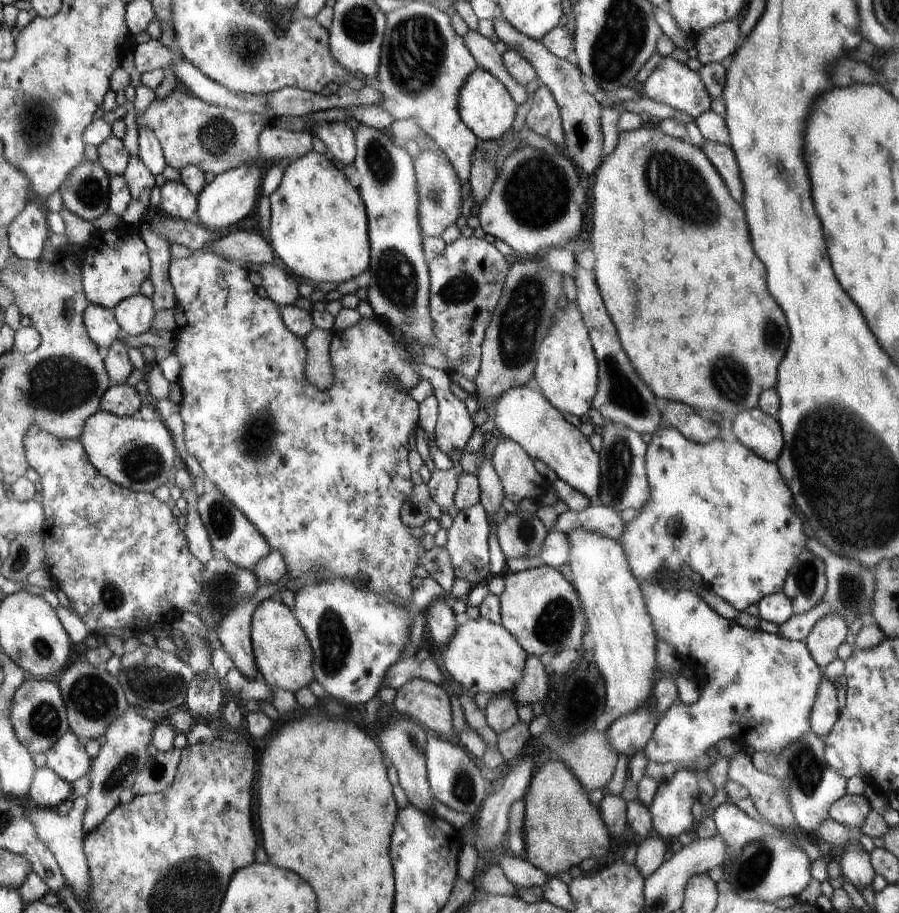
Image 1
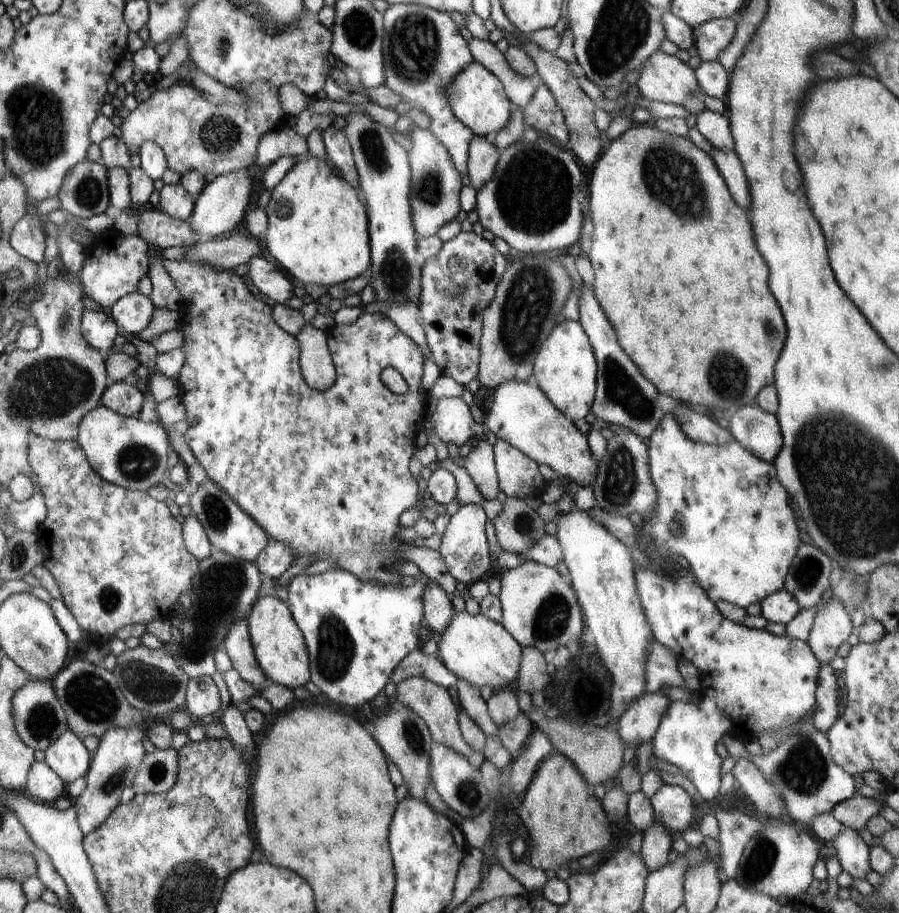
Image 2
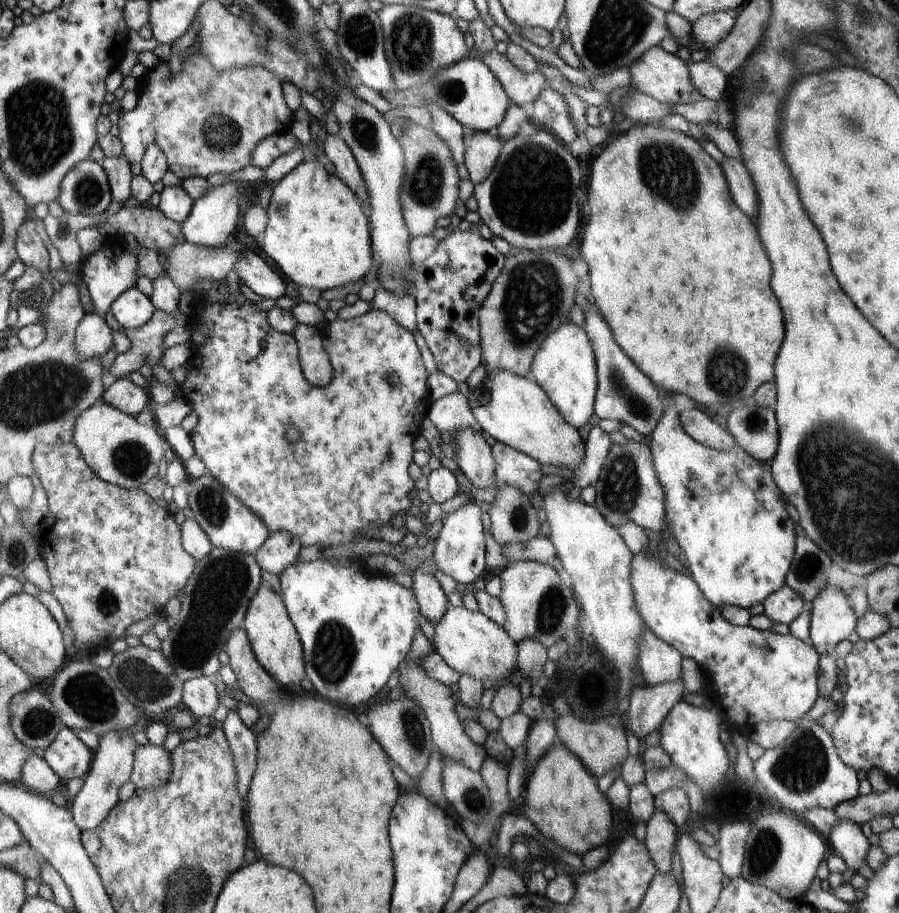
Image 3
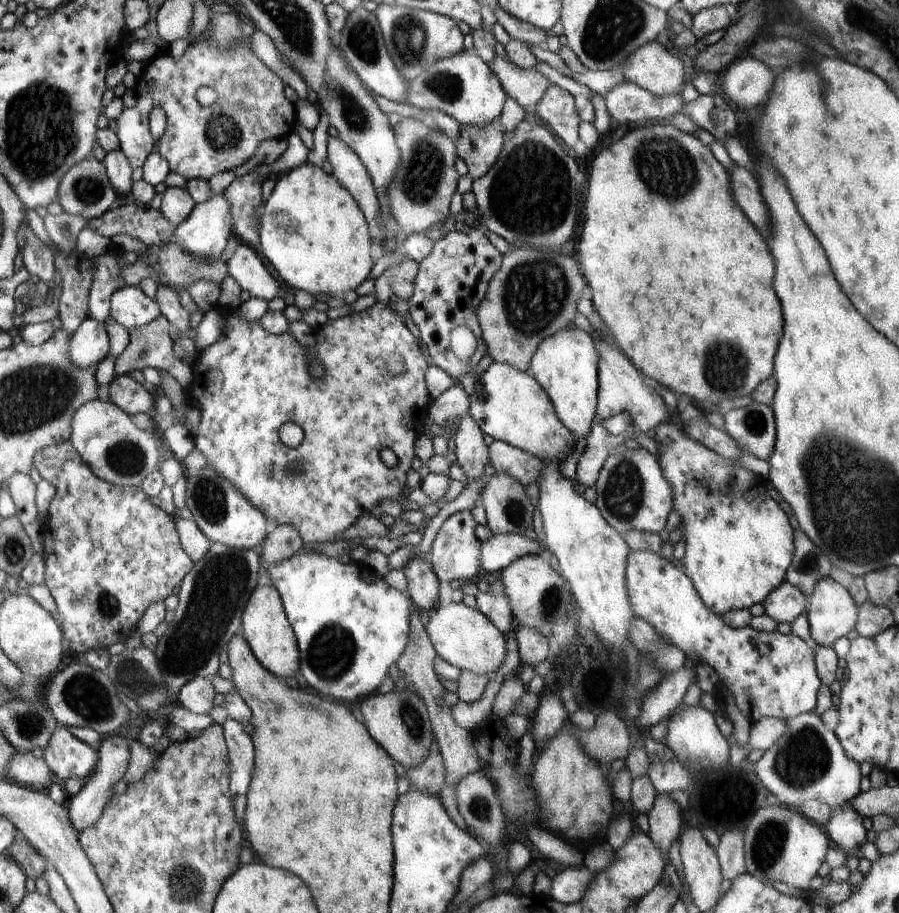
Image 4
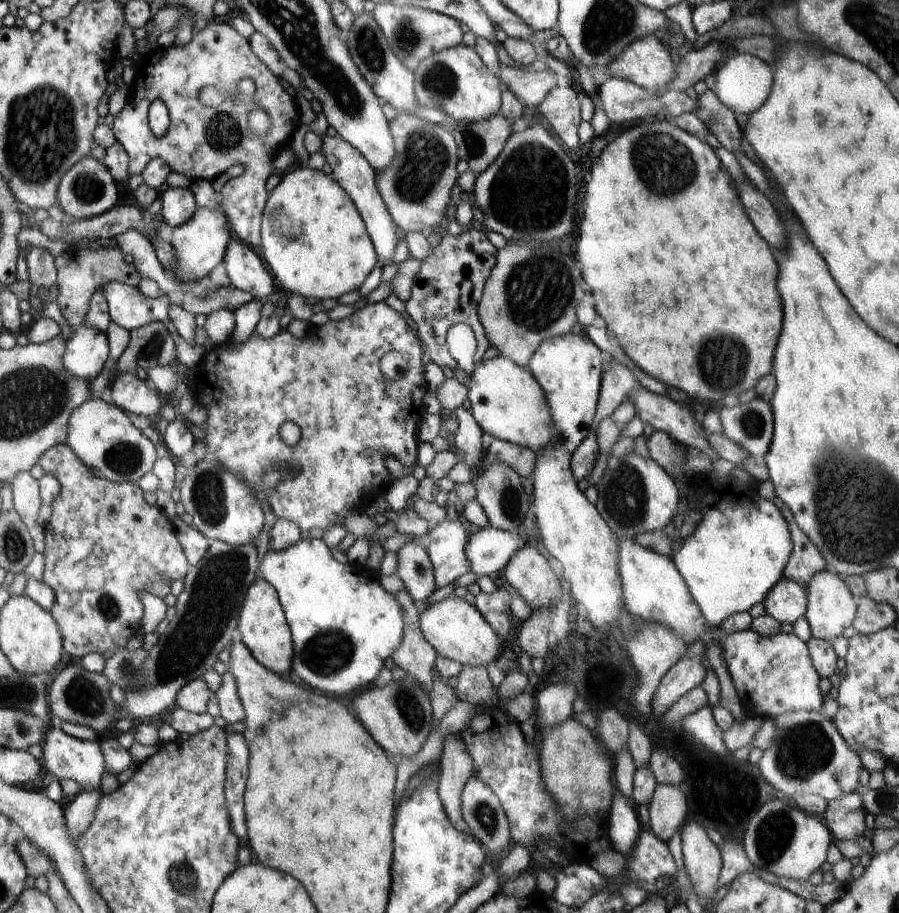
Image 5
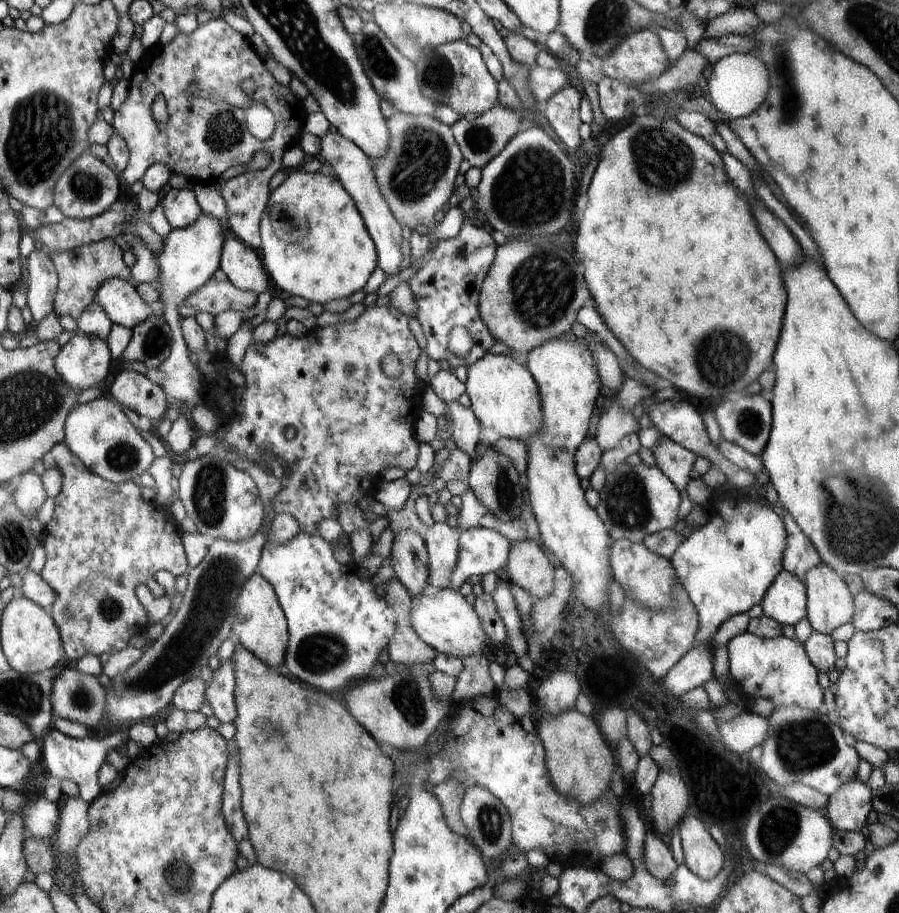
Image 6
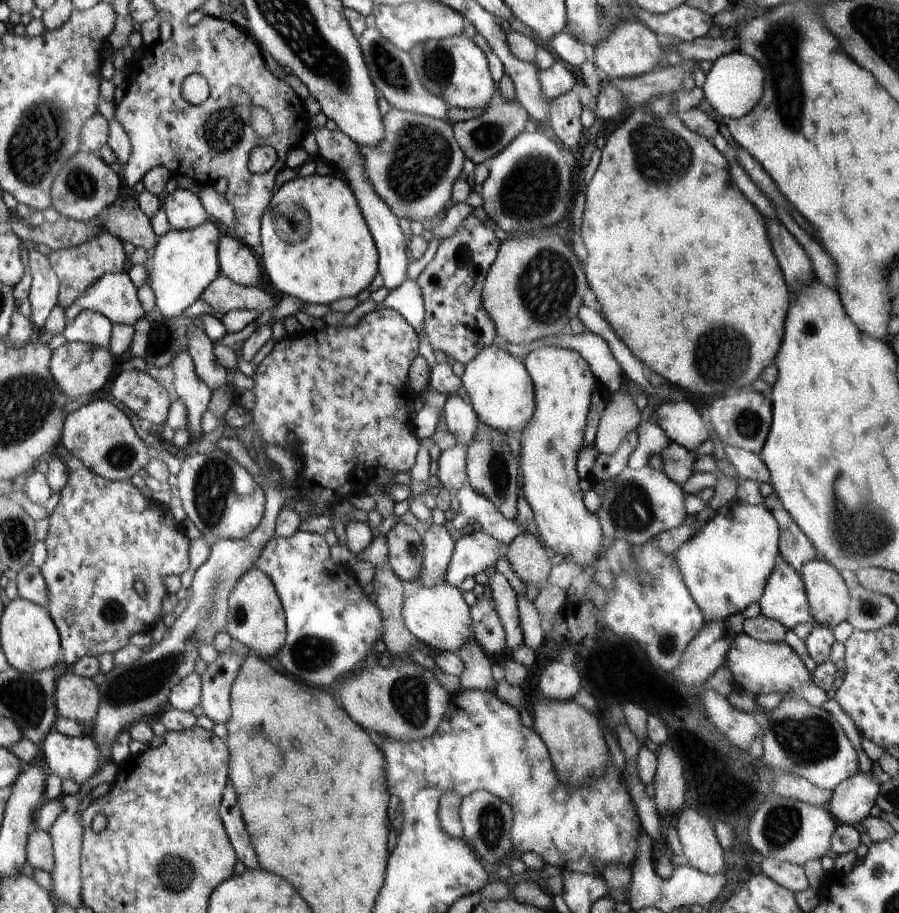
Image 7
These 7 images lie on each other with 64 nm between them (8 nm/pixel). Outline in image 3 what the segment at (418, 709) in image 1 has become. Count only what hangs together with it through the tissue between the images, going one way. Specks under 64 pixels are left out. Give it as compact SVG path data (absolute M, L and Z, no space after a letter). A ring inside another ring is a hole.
M419 627L416 630L416 634L414 634L412 648L410 648L406 660L397 669L400 672L399 684L404 689L405 696L412 698L420 706L420 710L424 712L431 727L433 744L439 749L442 756L461 762L461 765L473 771L479 771L482 763L488 756L484 747L472 742L466 734L464 726L455 712L455 702L452 699L451 690L442 684L442 682L437 682L434 678L431 678L430 674L426 674L426 670L420 666L422 658L426 658L426 656L434 653L432 647L431 642Z

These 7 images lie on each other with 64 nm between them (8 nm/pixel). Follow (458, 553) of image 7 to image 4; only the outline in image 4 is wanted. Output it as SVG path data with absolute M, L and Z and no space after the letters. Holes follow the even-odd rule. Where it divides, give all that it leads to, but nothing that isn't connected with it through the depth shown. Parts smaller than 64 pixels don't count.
M492 534L487 540L478 538L480 542L480 572L481 575L488 572L503 571L514 560L526 556L526 554L538 554L543 557L549 555L548 551L544 553L544 545L540 544L534 536L525 536L522 534Z

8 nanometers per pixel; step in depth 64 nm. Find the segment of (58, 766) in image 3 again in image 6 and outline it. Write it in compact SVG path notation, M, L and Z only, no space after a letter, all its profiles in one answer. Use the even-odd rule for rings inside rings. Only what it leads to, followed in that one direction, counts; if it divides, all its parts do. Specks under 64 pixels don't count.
M127 727L102 740L91 737L77 739L61 733L58 729L50 728L39 741L40 759L51 776L60 781L72 780L78 786L79 797L86 804L91 804L99 796L99 793L103 792L98 785L98 772L105 764L108 750L117 749L126 744L128 740L130 740L130 735Z

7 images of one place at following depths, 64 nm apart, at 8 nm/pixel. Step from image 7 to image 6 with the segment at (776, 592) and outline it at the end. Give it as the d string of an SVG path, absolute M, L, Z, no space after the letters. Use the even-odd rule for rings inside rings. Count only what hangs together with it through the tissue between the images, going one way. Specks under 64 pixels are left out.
M786 570L780 572L761 603L763 615L780 625L795 626L807 619L807 593L805 585Z

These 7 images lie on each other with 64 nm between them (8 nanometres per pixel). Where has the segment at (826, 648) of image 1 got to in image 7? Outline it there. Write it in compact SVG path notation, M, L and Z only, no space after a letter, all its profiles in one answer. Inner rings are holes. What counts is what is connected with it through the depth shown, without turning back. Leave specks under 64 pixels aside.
M820 557L804 563L800 574L815 623L832 628L846 621L850 610L850 595L842 575Z

